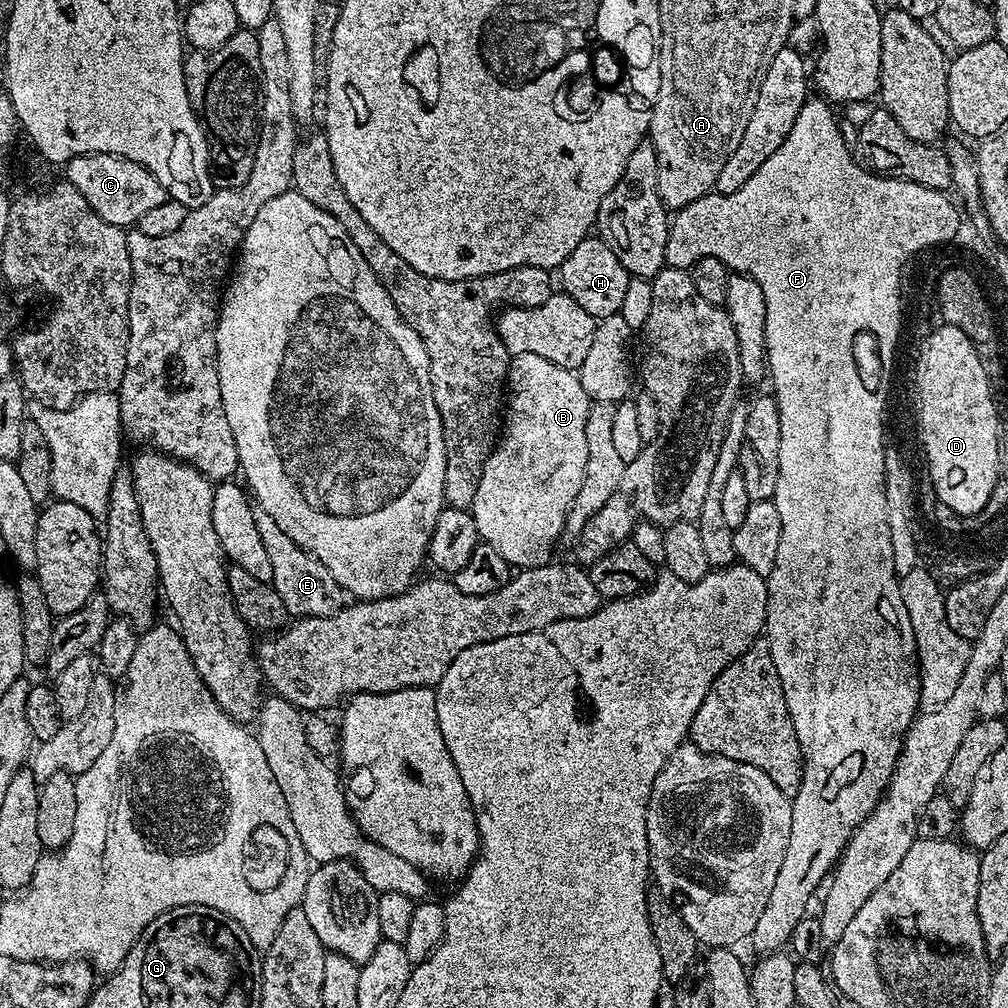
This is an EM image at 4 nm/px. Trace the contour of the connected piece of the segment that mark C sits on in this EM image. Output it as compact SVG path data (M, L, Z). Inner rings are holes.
M80 155L66 166L67 181L83 194L91 208L106 222L123 228L135 225L142 214L170 199L168 191L142 165L118 155Z

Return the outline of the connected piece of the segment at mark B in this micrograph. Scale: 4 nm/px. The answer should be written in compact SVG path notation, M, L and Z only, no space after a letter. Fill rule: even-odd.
M518 354L512 356L508 365L508 379L506 381L506 415L502 420L502 431L496 442L496 449L490 454L486 466L482 470L482 482L478 482L478 494L474 494L474 502L471 506L471 514L474 522L478 526L478 534L483 543L494 546L502 558L512 565L513 569L523 570L526 568L537 568L549 563L553 559L552 547L556 544L556 539L564 532L564 523L568 520L568 512L573 511L576 495L582 486L582 478L586 474L586 462L588 461L588 447L586 446L586 418L590 407L590 399L580 385L580 377L571 368L563 368L538 354Z

